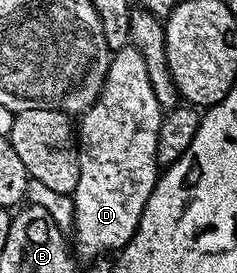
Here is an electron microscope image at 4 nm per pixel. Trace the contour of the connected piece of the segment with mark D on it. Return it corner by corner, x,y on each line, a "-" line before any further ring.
131,45
123,47
121,51
115,52
112,56
112,60
108,66
108,72
106,73
106,81
102,85
100,96
97,97
95,105
89,107
88,110
84,112
78,123
80,168
78,169
77,189
71,194
71,199
73,203
73,221
75,223
74,236
76,235
76,243
80,246
82,254
100,255
103,251
118,253
132,240
134,233
138,229
138,221
142,217
142,209
146,209
146,201
150,197
150,193
154,189
158,178
158,164
155,149
158,146
158,133
161,118
162,109
158,105
158,97
154,97
154,89
150,85
150,73
146,73
146,61
142,61
142,55
138,53
138,49
134,49

